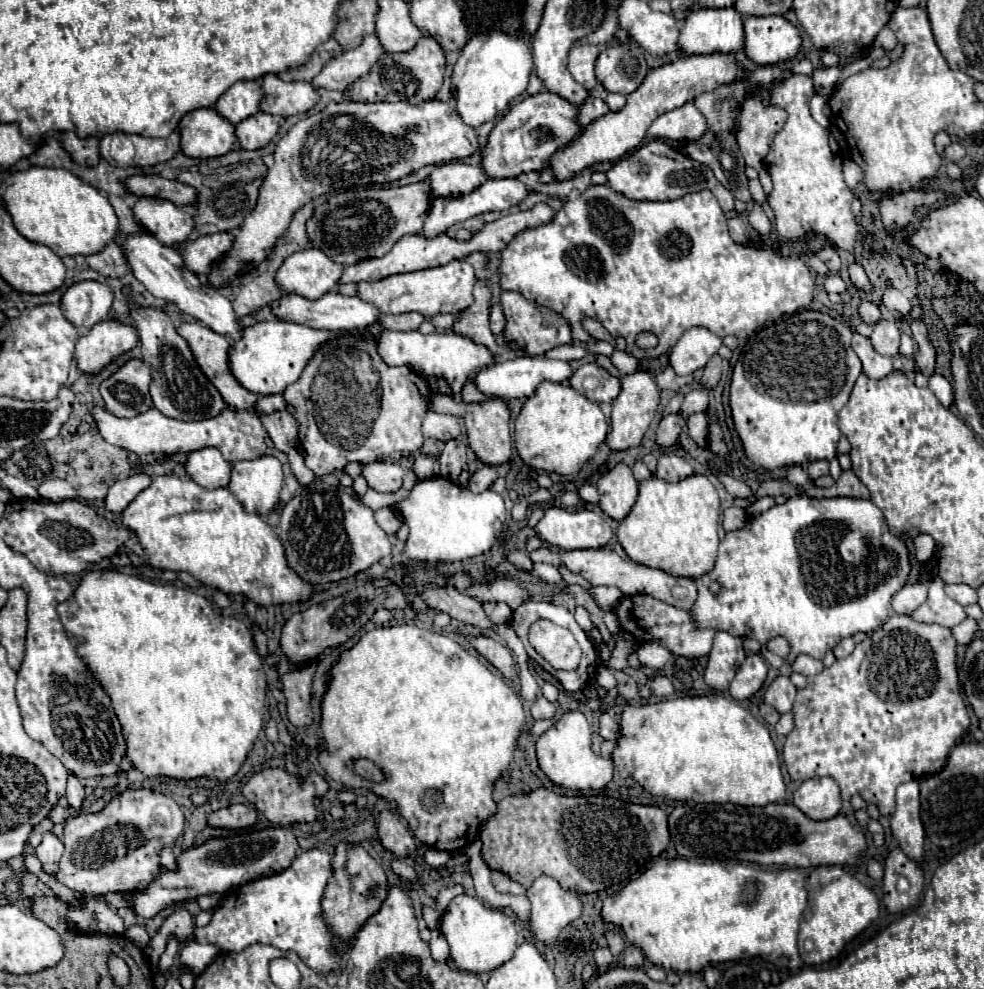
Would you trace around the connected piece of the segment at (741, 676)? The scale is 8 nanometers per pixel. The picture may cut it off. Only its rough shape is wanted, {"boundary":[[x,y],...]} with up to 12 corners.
{"boundary":[[749,655],[729,685],[733,699],[749,699],[767,677],[767,663]]}

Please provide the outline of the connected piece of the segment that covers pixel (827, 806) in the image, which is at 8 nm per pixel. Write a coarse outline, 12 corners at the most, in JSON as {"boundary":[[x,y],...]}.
{"boundary":[[833,777],[801,783],[793,803],[815,821],[841,811]]}

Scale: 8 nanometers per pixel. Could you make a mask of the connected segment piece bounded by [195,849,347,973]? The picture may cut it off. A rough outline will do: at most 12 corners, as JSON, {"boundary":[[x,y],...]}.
{"boundary":[[331,855],[231,891],[195,939],[265,943],[317,973],[341,963],[321,917]]}

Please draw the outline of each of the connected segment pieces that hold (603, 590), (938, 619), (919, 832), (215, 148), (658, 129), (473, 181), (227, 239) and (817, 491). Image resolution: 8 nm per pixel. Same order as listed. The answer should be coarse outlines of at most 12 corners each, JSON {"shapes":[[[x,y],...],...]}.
{"shapes":[[[593,587],[589,595],[603,611],[611,611],[623,593],[615,587]],[[937,577],[927,601],[911,617],[955,627],[967,617],[961,603],[945,593]],[[918,781],[897,787],[891,831],[915,861],[923,859]],[[215,109],[179,121],[181,151],[211,159],[235,145],[235,125]],[[693,103],[659,115],[647,137],[699,139],[705,119]],[[439,165],[433,197],[471,193],[487,177],[479,165]],[[233,233],[199,237],[185,245],[191,273],[209,273],[227,255]],[[843,471],[833,487],[813,485],[809,497],[869,497],[869,489],[853,473]]]}

